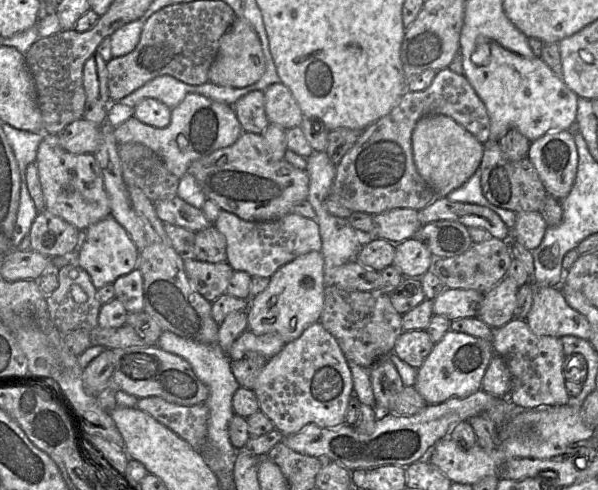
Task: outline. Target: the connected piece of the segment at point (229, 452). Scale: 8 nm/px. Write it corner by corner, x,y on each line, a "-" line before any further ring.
170,331
161,333
157,346
188,361
196,376
208,388
209,395
205,401
209,411
208,440
220,450
225,459
228,459
230,469
234,470
234,458
237,450
232,446
229,439
229,424
235,414
232,407
233,395
240,385
232,373
230,358
222,351
218,343
202,344
194,342

